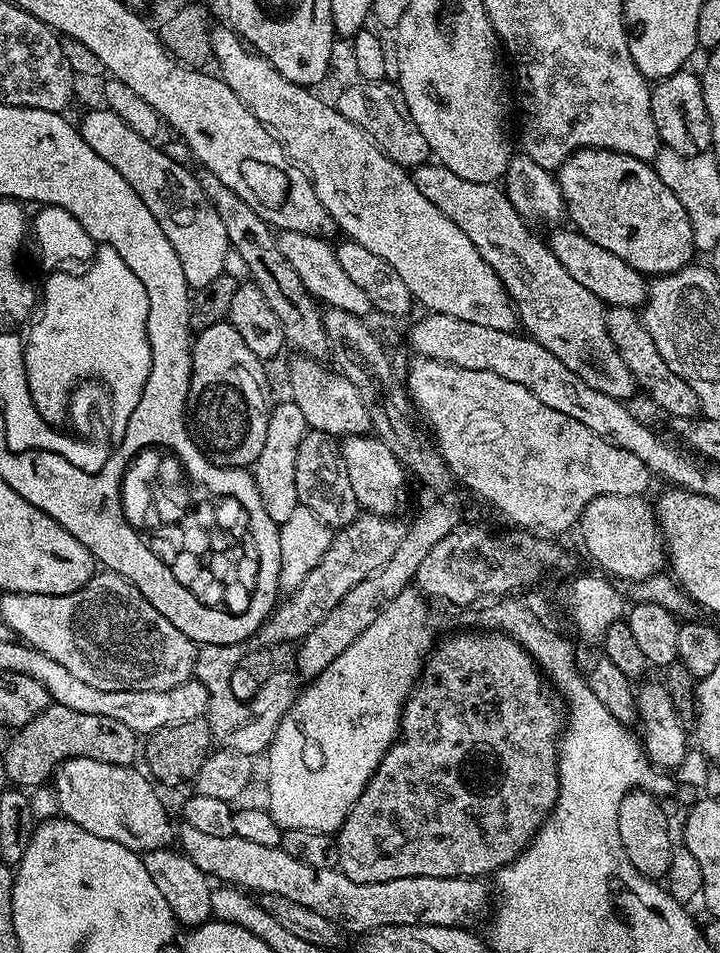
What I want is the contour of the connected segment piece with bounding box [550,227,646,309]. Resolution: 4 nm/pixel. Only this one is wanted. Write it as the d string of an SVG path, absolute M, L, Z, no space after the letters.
M568 228L558 229L550 239L552 253L558 262L562 262L562 266L566 266L566 274L570 274L570 278L577 282L582 282L582 286L586 286L586 290L604 301L605 305L639 309L646 299L645 277L625 260L618 258L618 254L610 254L610 250L598 246L581 232Z

